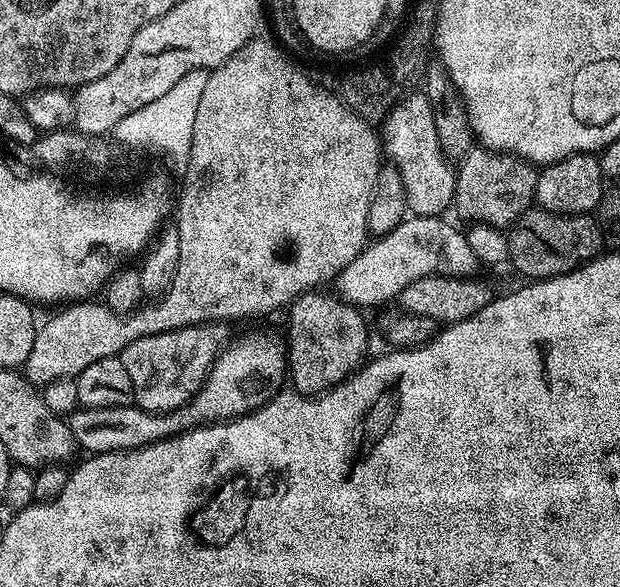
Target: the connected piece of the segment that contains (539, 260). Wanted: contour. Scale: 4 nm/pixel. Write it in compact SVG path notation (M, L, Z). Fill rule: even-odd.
M532 207L509 230L509 264L530 281L552 279L577 270L581 263L601 254L604 238L599 220L587 215L558 215L541 207Z

